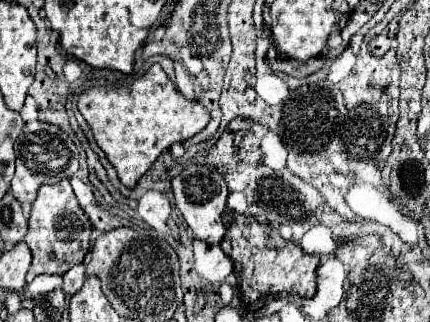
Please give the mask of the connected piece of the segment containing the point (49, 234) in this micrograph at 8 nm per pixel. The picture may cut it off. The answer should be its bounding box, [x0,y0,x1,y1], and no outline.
[24,178,90,282]

